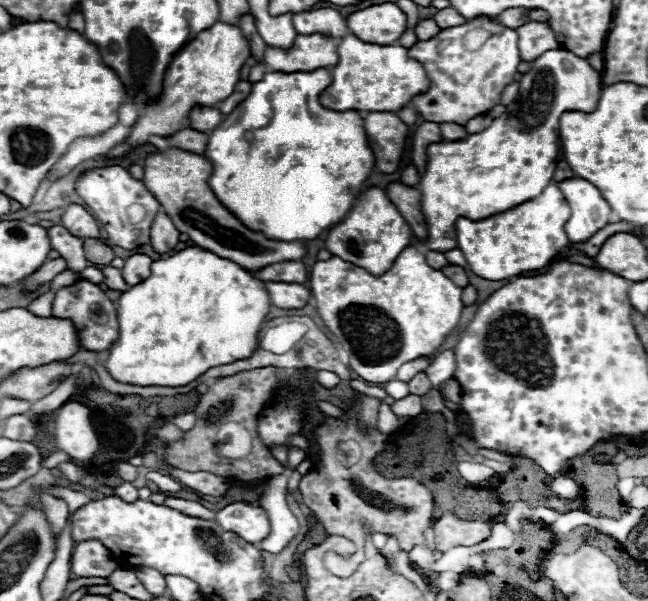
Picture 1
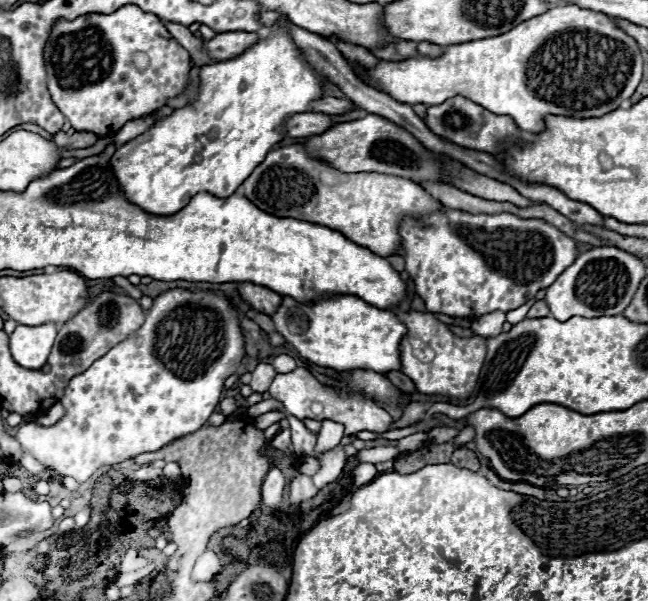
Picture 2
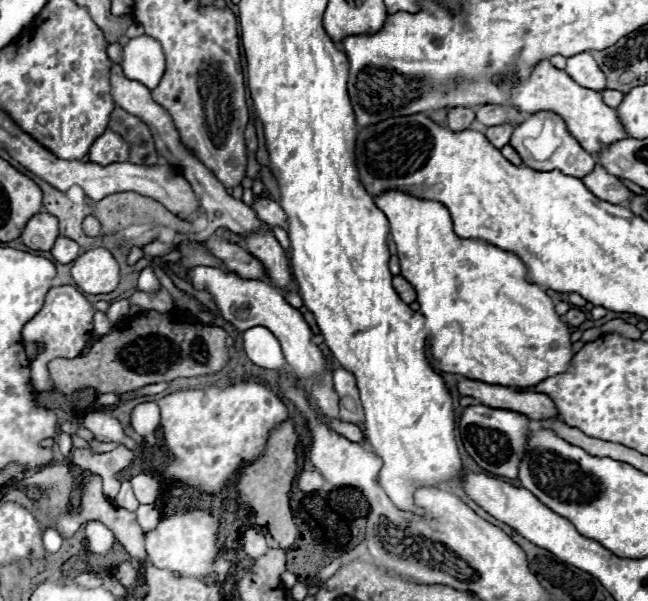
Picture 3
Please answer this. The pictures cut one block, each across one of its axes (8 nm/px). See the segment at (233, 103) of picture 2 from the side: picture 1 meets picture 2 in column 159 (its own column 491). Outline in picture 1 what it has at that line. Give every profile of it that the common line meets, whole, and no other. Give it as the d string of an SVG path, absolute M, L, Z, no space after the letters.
M562 48L548 50L542 56L538 56L534 60L532 70L522 76L518 98L514 104L506 108L504 116L492 120L492 124L486 130L470 134L464 140L430 144L426 150L426 170L418 184L418 188L422 188L422 212L428 226L428 238L424 246L434 252L454 250L456 248L454 224L458 218L482 220L536 198L552 182L554 168L560 158L558 122L562 112L568 110L580 110L586 114L594 112L600 98L600 90L602 90L602 74L594 70L588 64L588 60Z

